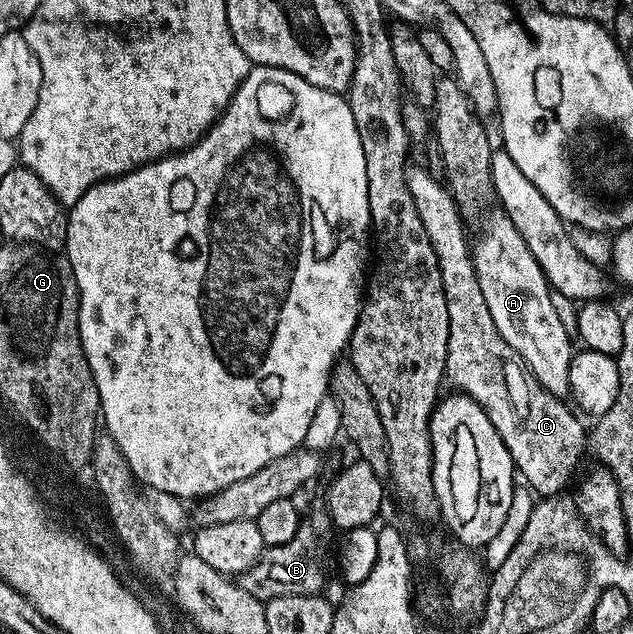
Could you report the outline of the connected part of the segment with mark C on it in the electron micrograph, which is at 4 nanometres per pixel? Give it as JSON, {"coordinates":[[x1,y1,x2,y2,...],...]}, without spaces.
{"coordinates":[[413,164,406,167,405,181,407,182,408,192,411,194,413,201,416,204,416,209,419,210,419,216,423,221,423,226,427,230,427,238,431,242,432,249,435,250,436,260,439,262,439,272,441,274,441,281,443,282,443,294,447,298,447,322,448,322,448,342,447,342,447,358,445,359,445,377,446,383,451,384,456,391,469,396,472,400,477,400,483,408,484,412,491,419,491,424,495,428,495,432,499,434,499,438,503,439,503,444,511,454,514,469,518,475,523,476,522,480,538,497,552,498,560,495,566,488,564,488,575,472,575,466,579,462,584,452,588,449,588,433,587,428,584,428,582,422,569,410,570,405,560,397,551,394,545,387,535,378,530,367,527,366,523,360,523,356,519,354,511,346,507,346,507,342,499,334,499,330,495,326,495,322,491,322,491,310,487,310,487,302,483,299,483,290,479,290,479,278,477,271,473,265,473,254,469,241,465,236,465,228,463,226,464,215,462,214,450,190,446,185,441,185,423,168,413,166]]}

